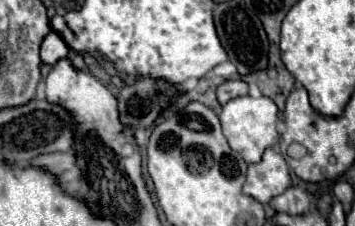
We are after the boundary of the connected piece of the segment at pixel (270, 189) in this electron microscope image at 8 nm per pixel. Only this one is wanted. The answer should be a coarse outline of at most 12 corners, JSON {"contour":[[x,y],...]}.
{"contour":[[281,153],[249,165],[243,193],[269,203],[291,185]]}

